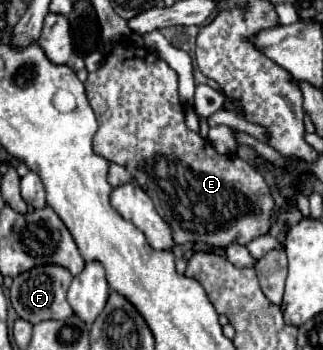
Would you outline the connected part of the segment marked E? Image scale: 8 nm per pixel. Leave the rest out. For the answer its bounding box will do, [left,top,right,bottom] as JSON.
[85,43,273,247]

